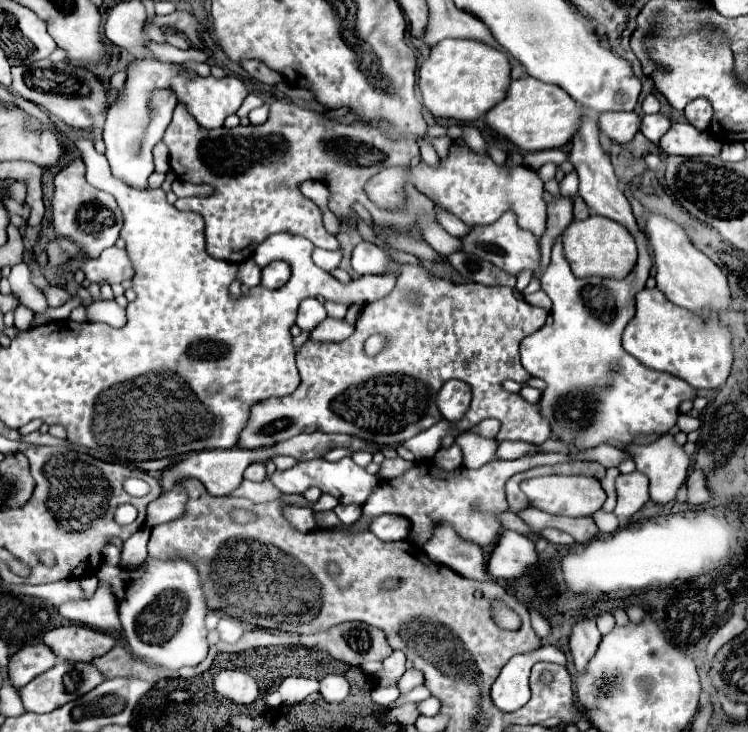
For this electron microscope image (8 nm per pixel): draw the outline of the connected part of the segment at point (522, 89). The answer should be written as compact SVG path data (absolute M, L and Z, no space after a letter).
M527 75L511 83L507 99L485 115L485 123L523 151L543 151L567 145L579 131L583 115L585 109L573 101L567 91Z

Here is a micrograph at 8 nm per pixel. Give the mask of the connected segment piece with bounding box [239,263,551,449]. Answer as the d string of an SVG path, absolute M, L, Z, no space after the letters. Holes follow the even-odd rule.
M405 263L405 265L399 267L399 277L397 277L395 289L393 289L387 297L363 305L363 311L361 311L361 315L359 315L359 319L357 319L357 323L355 323L355 333L353 333L349 339L337 341L337 343L333 343L333 341L325 341L325 343L323 343L323 341L307 339L307 341L299 347L299 351L297 351L297 369L299 369L299 375L301 375L301 385L295 389L293 395L279 397L279 399L269 399L269 401L261 401L261 403L253 405L251 417L249 417L249 421L247 421L247 425L245 425L243 433L241 433L239 447L245 447L245 449L271 447L271 445L275 445L275 443L279 443L279 441L287 441L287 439L291 439L291 437L295 437L295 435L299 435L299 433L311 433L311 431L347 433L347 435L363 437L363 439L367 439L367 441L371 441L371 443L377 443L377 445L393 445L393 447L395 447L395 445L401 445L403 441L415 437L417 433L429 429L429 427L435 425L439 419L443 419L441 413L439 413L439 409L437 409L437 405L435 405L435 397L437 397L437 391L441 389L441 385L443 385L445 381L449 381L449 379L461 379L461 381L465 381L465 383L469 383L469 385L473 387L471 407L469 407L467 415L465 415L459 423L455 423L455 427L459 427L459 429L469 429L469 427L481 423L483 419L493 417L493 419L499 419L499 421L501 421L501 431L499 431L499 435L497 435L497 441L507 441L507 439L509 439L509 441L527 441L527 443L541 445L543 441L549 439L551 429L549 429L549 423L543 421L543 417L541 417L541 413L539 413L539 405L527 403L521 395L515 395L515 393L505 391L505 389L501 387L501 383L503 383L505 379L515 379L515 381L527 381L527 379L529 379L529 373L523 369L523 365L521 365L521 361L519 361L519 343L521 343L527 335L534 333L544 326L547 316L548 312L545 311L545 309L533 307L533 305L525 303L523 299L515 299L515 295L513 295L513 291L511 291L509 287L485 287L485 285L479 285L479 283L461 283L461 285L457 285L457 283L453 283L453 281L449 281L449 279L431 275L431 271L427 271L427 269L421 267L421 265L409 265L409 263ZM411 293L415 293L415 295L419 297L419 303L411 303L411 301L407 299ZM369 335L383 335L383 337L387 339L385 349L383 349L379 355L375 355L375 357L367 357L365 351L363 351L363 343L365 343L365 339L367 339Z

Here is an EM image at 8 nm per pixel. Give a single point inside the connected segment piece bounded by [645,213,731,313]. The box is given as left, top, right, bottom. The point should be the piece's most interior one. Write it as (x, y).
(688, 278)

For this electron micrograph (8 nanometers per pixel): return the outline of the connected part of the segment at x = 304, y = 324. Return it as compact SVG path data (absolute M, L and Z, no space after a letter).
M307 297L301 301L299 305L299 317L297 317L297 325L305 331L313 331L323 319L327 317L323 303L319 303L313 297Z

